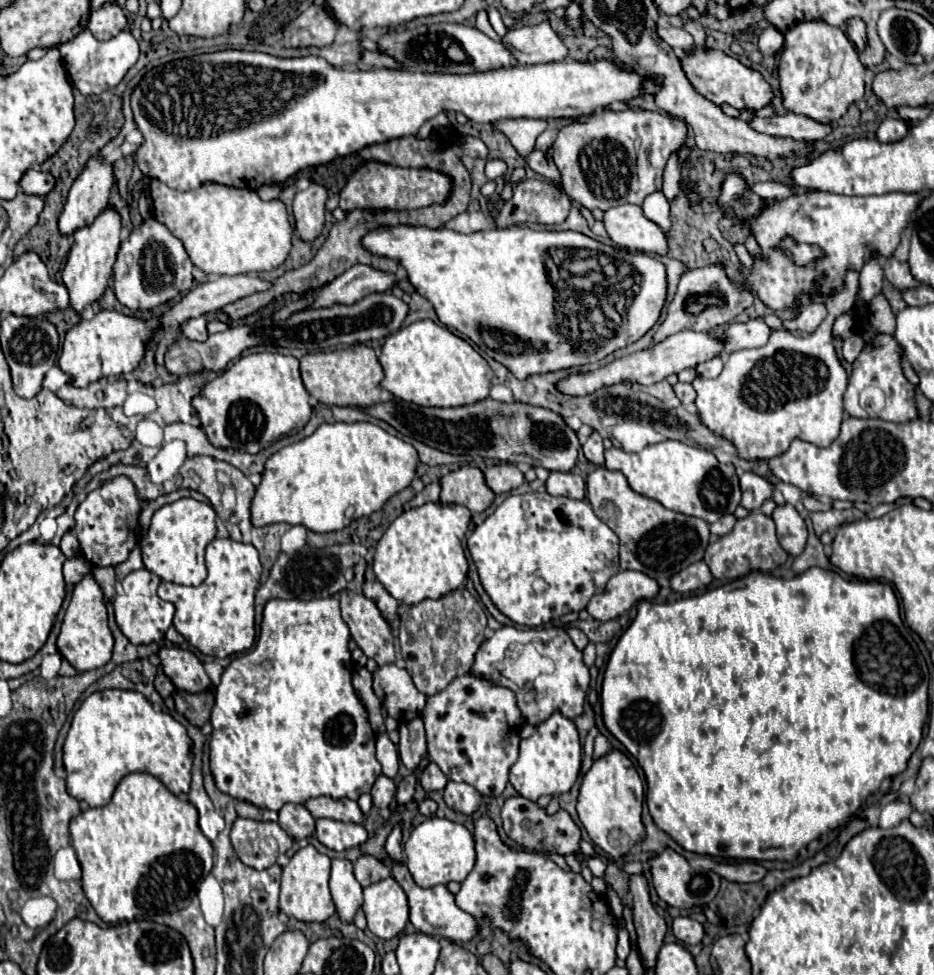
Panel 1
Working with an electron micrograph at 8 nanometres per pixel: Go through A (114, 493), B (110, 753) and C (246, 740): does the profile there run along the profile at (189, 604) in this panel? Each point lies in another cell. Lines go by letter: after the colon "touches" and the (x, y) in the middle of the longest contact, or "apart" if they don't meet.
A: apart
B: apart
C: touches (248, 649)

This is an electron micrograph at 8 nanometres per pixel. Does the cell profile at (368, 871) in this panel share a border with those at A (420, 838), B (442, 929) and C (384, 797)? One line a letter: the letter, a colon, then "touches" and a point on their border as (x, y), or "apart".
A: apart
B: touches (390, 867)
C: apart

